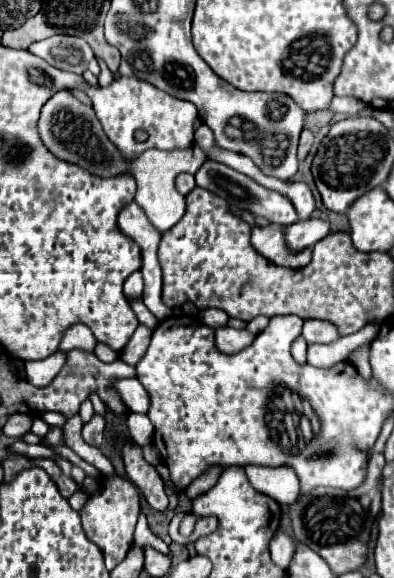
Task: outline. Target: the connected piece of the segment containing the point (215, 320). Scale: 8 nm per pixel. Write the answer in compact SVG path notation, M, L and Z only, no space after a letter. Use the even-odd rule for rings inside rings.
M205 309L201 313L201 317L203 317L203 323L207 323L213 329L227 325L227 319L229 319L229 315L225 311L219 311L219 309Z

